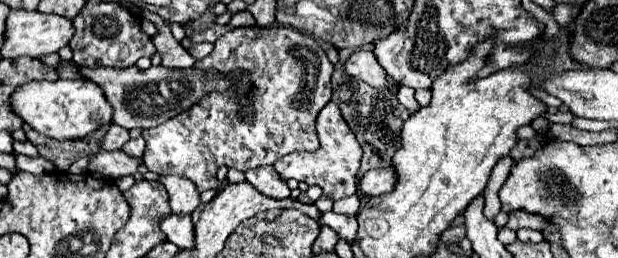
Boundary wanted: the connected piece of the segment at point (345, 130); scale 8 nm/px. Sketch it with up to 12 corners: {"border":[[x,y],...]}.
{"border":[[339,106],[317,116],[319,150],[293,152],[273,168],[281,180],[323,196],[357,190],[361,146]]}

